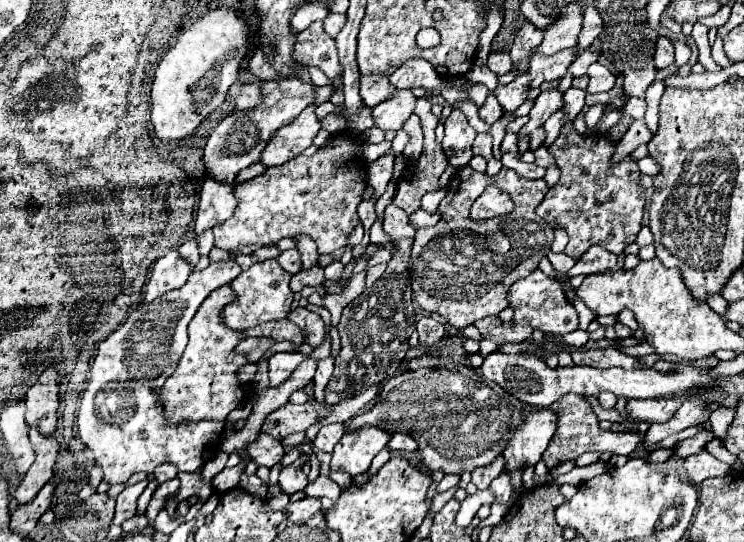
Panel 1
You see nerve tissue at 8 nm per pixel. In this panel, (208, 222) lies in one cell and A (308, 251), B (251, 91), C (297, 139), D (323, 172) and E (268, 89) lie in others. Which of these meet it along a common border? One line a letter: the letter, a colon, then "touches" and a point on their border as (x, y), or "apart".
A: apart
B: apart
C: apart
D: touches (232, 212)
E: touches (217, 179)

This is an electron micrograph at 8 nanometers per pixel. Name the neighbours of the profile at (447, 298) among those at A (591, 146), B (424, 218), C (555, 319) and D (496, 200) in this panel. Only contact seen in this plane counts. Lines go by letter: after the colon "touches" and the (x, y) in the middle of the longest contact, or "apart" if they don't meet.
A: touches (538, 214)
B: touches (434, 224)
C: touches (516, 282)
D: touches (496, 216)

